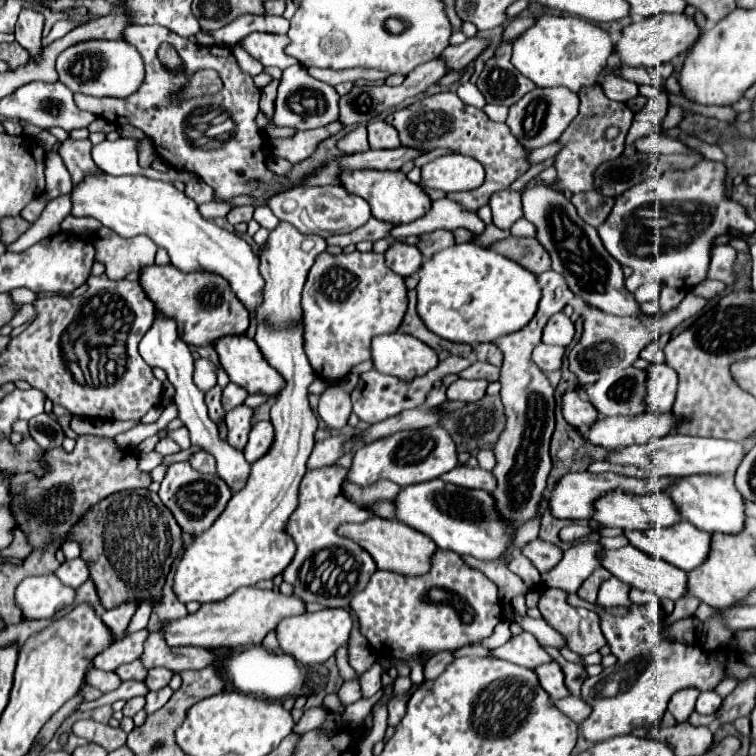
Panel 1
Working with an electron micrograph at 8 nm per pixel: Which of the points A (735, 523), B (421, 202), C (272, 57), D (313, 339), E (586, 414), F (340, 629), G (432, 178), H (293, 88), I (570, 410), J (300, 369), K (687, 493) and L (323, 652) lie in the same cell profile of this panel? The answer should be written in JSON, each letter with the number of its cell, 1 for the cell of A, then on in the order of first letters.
{"A":1,"B":2,"C":3,"D":4,"E":5,"F":6,"G":7,"H":8,"I":5,"J":9,"K":1,"L":6}

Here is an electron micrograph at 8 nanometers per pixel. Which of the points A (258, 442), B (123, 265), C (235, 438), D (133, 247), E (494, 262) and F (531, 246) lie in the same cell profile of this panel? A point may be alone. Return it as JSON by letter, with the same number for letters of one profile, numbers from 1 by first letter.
{"A":1,"B":2,"C":3,"D":2,"E":4,"F":5}

